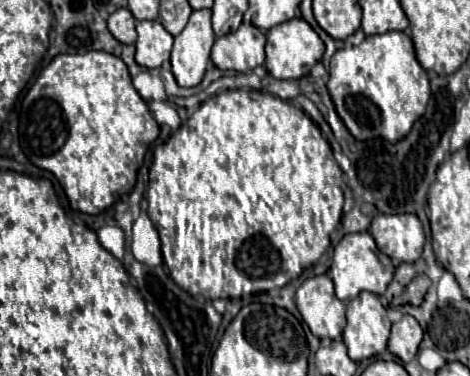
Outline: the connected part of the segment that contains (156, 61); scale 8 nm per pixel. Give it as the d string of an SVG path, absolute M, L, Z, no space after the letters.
M145 20L145 22L137 22L137 52L135 52L135 60L139 66L153 70L159 68L165 60L169 60L171 56L171 48L173 48L173 36L163 28L163 24L159 20Z

